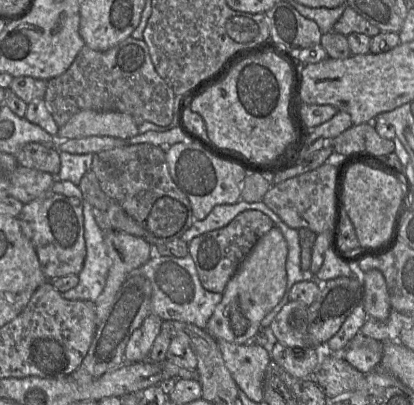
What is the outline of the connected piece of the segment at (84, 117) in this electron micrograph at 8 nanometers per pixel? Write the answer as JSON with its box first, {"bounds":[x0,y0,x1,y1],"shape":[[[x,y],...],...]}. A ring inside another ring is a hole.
{"bounds":[58,110,139,140],"shape":[[[82,110],[58,129],[58,140],[84,138],[89,136],[109,136],[129,139],[139,134],[138,124],[127,113]]]}

